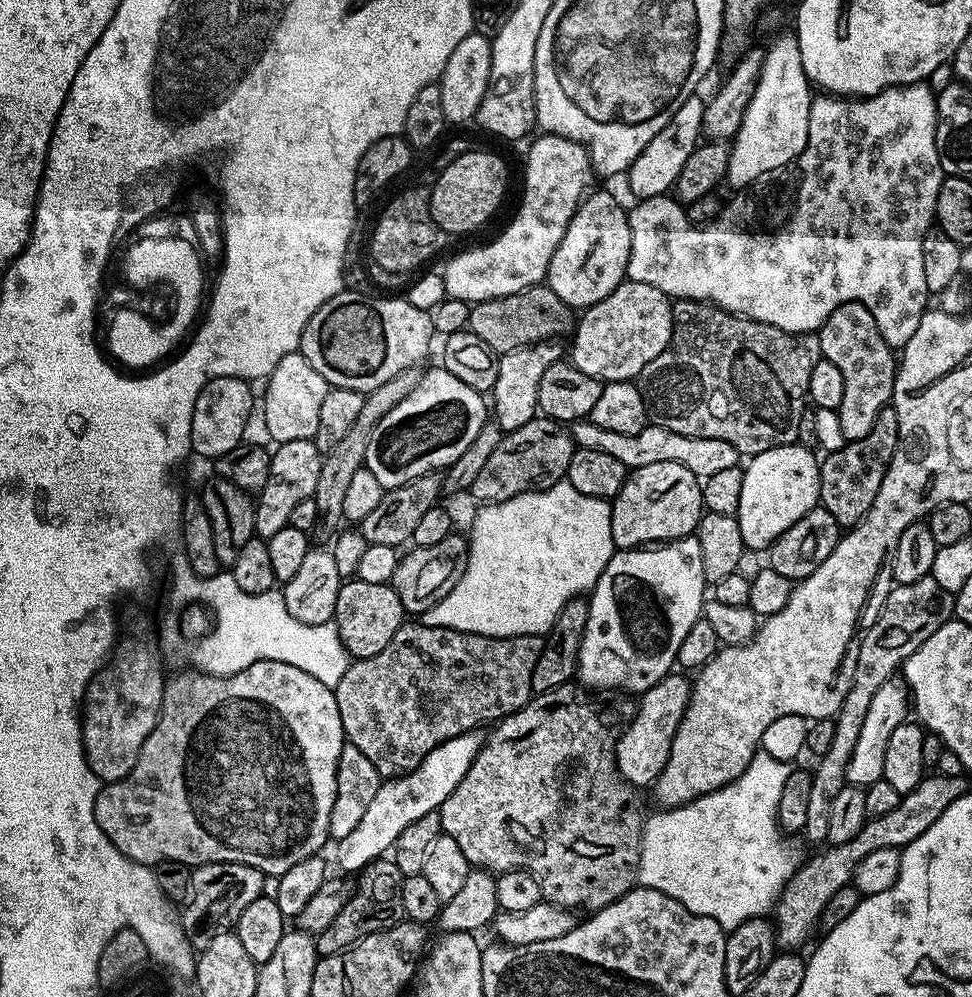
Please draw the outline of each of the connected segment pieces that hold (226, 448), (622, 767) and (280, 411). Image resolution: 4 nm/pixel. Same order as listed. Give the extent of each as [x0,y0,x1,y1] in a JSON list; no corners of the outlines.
[[192,376,252,458],[616,674,692,789],[264,350,330,445]]

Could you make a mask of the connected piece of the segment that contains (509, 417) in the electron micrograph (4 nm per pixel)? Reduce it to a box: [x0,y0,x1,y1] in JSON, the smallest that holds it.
[490,340,561,434]

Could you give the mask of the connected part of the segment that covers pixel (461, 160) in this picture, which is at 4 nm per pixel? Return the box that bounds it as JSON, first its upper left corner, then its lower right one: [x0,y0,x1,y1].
[428,152,508,232]

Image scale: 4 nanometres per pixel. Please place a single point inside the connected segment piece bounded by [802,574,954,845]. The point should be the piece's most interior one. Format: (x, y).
(909, 613)

